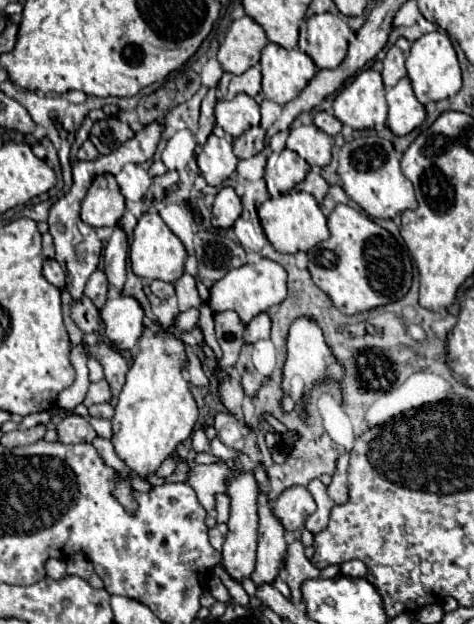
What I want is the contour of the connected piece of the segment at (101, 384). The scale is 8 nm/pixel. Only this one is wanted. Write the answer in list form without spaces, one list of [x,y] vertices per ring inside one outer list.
[[[99,380],[89,386],[89,392],[85,396],[85,406],[89,408],[91,404],[101,404],[101,402],[109,402],[109,400],[111,400],[111,388],[105,380]]]

